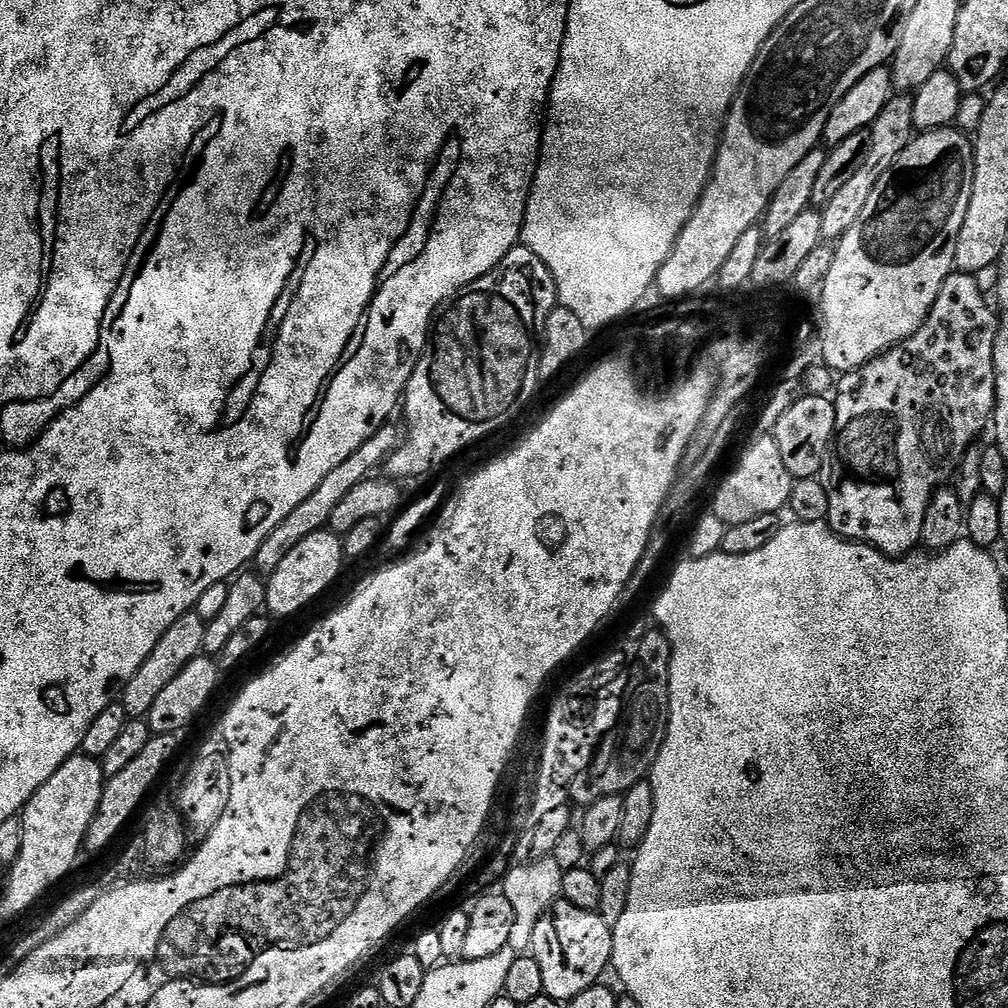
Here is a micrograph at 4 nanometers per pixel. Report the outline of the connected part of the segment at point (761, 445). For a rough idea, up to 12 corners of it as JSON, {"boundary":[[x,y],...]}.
{"boundary":[[771,435],[753,439],[716,492],[724,525],[785,507],[792,475]]}

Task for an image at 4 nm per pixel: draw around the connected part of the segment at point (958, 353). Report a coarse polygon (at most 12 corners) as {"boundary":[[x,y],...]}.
{"boundary":[[953,271],[839,377],[838,536],[903,558],[996,406],[998,316]]}

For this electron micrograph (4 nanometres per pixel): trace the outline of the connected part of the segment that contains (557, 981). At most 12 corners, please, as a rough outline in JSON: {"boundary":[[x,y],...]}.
{"boundary":[[561,898],[534,926],[544,995],[567,1002],[612,962],[599,911]]}

